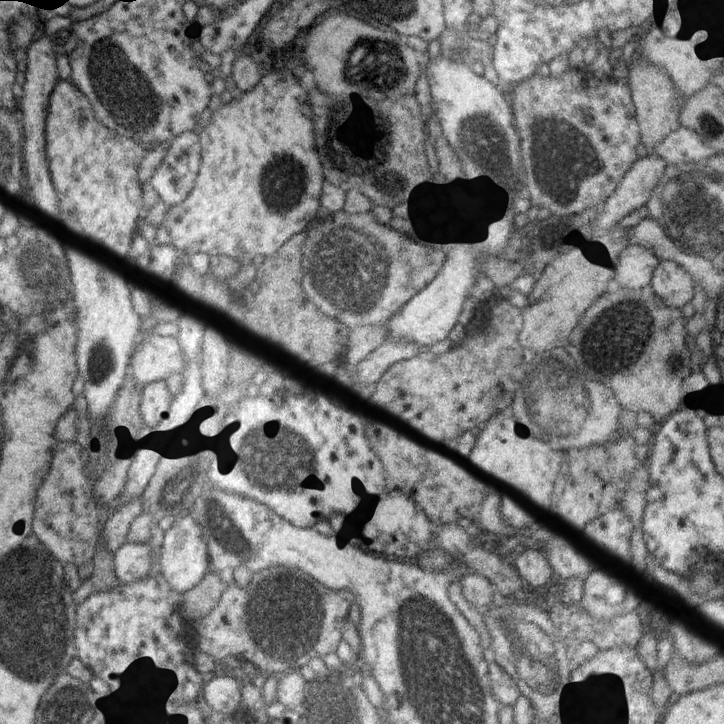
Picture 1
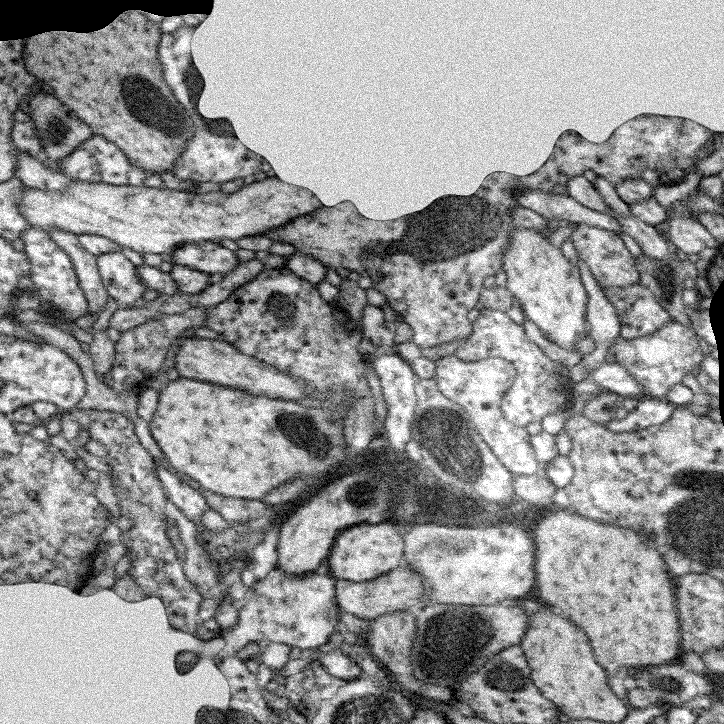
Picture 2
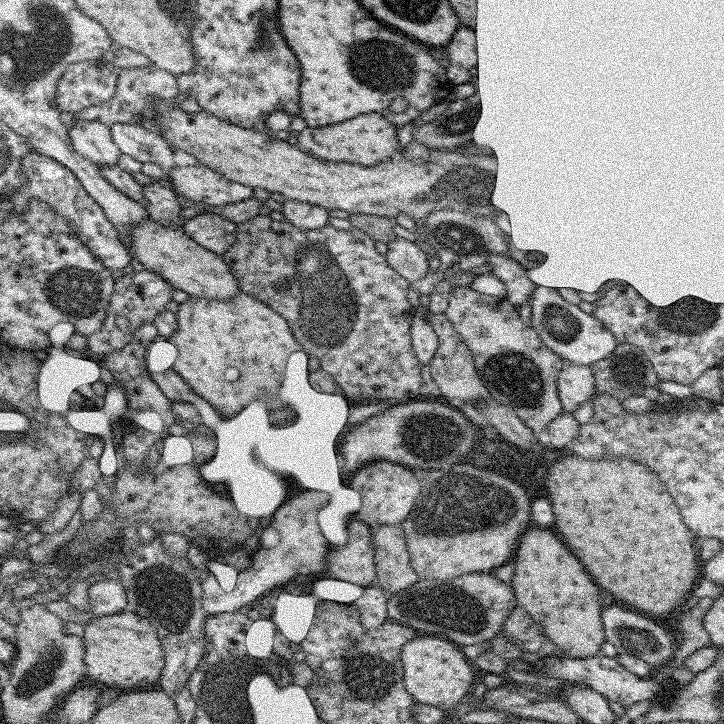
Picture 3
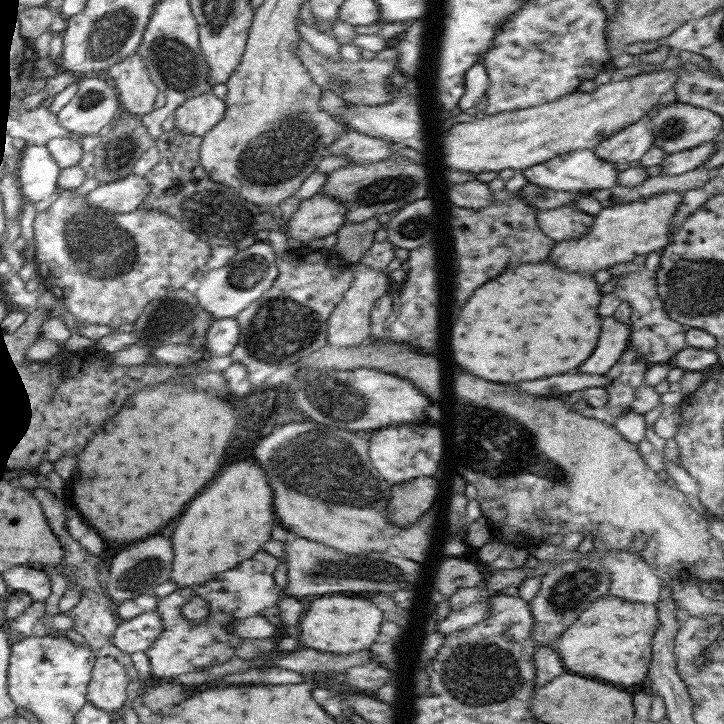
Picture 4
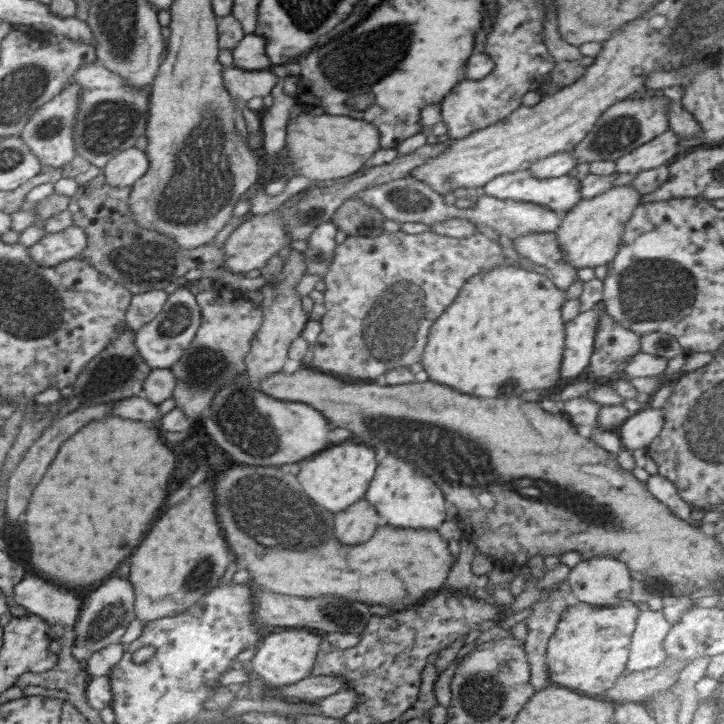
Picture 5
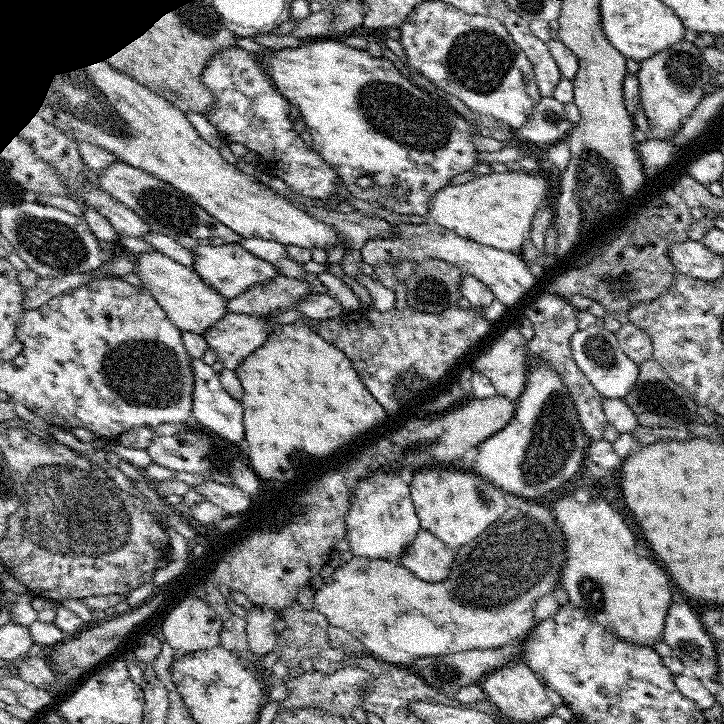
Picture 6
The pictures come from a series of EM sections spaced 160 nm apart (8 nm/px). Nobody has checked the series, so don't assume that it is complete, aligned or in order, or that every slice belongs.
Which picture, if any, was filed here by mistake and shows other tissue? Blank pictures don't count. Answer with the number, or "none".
1

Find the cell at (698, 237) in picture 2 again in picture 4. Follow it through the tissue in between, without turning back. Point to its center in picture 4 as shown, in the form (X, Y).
(97, 103)

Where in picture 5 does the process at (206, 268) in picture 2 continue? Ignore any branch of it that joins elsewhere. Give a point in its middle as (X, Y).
(559, 194)

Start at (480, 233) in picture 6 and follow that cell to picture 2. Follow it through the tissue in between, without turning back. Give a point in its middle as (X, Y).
(152, 221)

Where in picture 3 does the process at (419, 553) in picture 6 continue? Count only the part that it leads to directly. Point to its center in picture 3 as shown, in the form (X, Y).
(395, 570)

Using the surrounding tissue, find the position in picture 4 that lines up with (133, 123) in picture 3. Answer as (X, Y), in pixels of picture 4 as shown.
(649, 114)

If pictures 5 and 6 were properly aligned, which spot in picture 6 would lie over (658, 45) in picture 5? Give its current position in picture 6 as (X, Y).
(126, 121)

